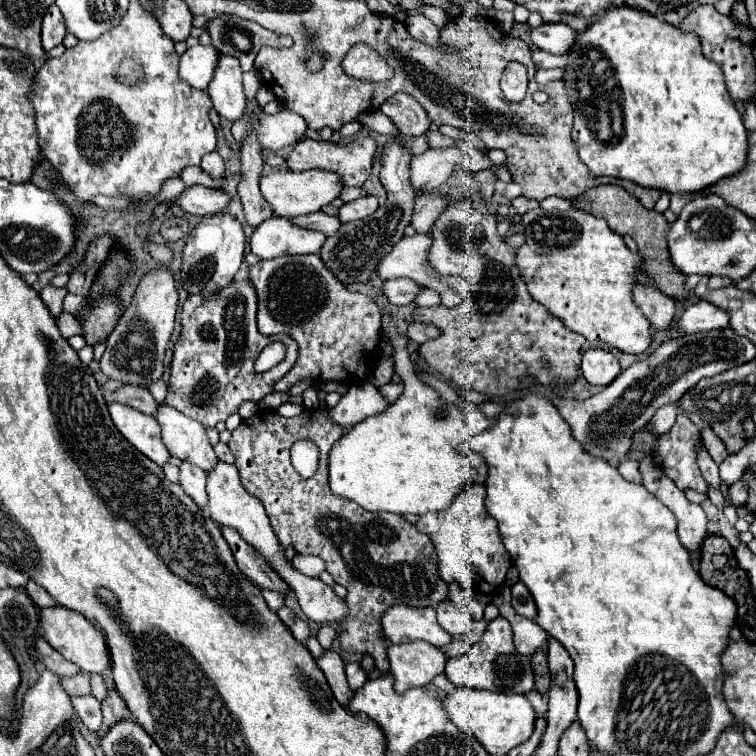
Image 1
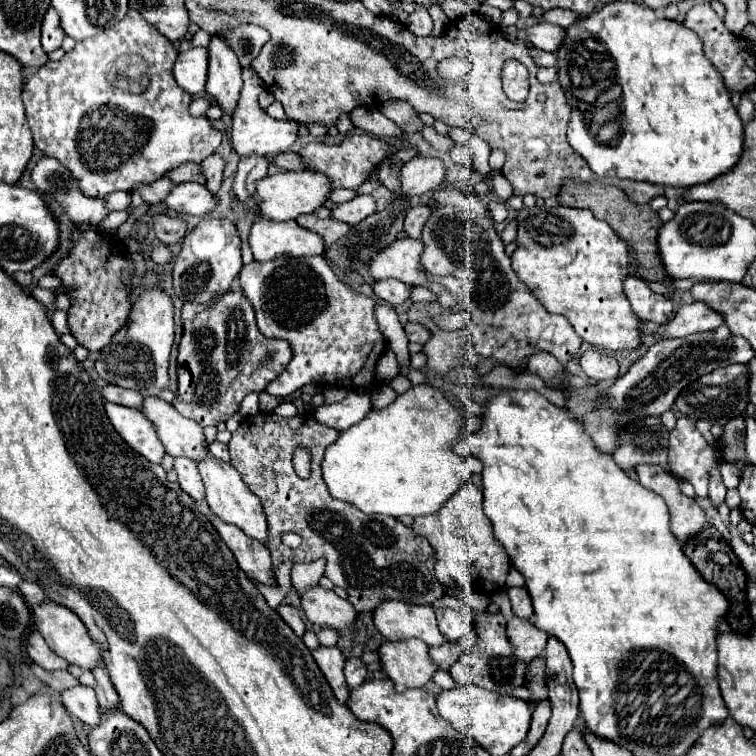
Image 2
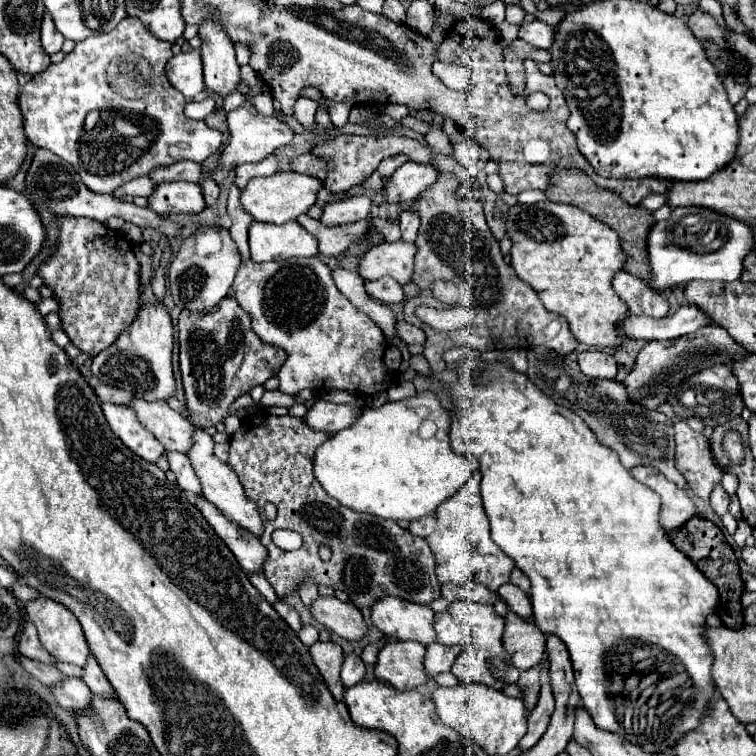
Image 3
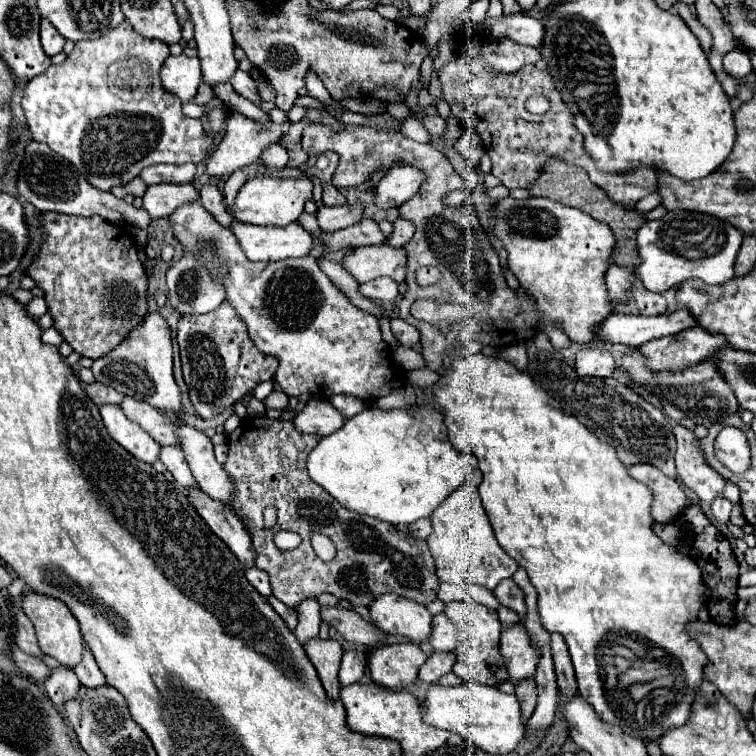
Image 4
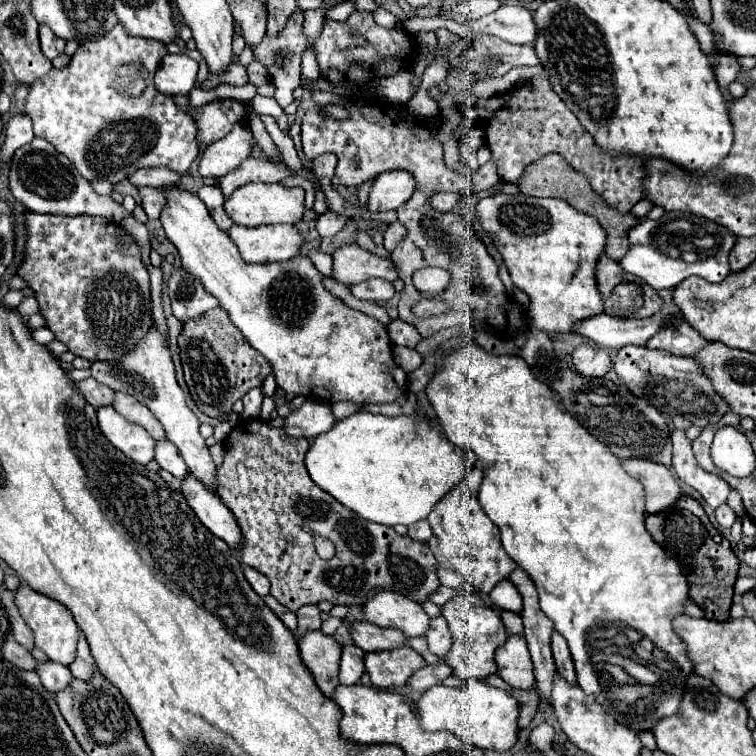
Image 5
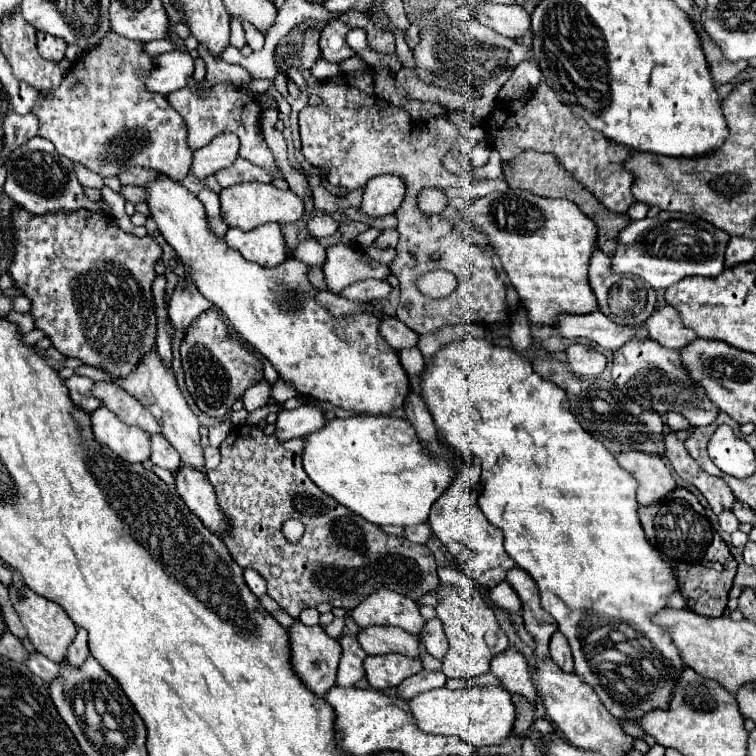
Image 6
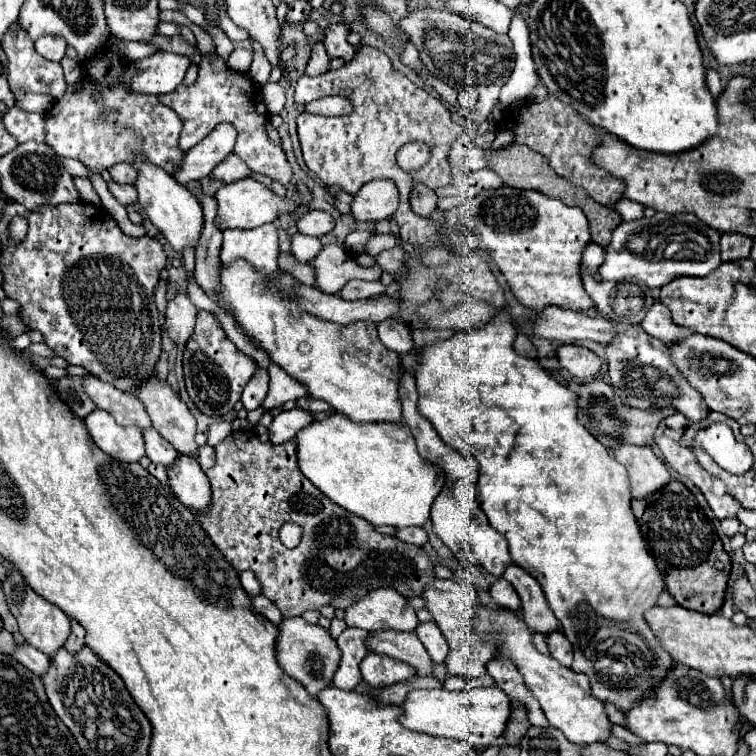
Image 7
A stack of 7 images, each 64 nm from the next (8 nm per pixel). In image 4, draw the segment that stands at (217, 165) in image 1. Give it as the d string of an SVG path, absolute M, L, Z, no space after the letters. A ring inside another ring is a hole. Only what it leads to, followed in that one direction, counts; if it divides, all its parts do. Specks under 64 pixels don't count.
M204 184L200 188L200 202L204 204L204 208L224 226L230 226L232 222L232 216L224 212L224 206L222 206L222 194L218 190L216 184Z

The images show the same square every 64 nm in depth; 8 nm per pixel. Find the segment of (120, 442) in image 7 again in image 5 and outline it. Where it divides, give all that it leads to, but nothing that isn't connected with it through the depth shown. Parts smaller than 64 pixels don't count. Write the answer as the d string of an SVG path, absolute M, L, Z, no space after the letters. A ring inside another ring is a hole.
M102 406L96 412L100 420L100 430L104 432L104 436L116 448L120 448L128 458L140 464L148 464L150 460L154 460L156 442L144 428L128 422L124 416L116 412L114 406Z

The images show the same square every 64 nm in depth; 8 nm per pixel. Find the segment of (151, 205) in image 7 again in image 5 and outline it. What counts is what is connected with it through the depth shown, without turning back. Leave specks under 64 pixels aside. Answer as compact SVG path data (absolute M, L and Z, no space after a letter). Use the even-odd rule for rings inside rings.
M166 186L166 194L168 204L162 210L160 220L166 236L182 256L182 266L198 276L204 288L220 300L220 306L224 306L250 346L272 362L278 388L294 396L306 396L328 404L334 404L338 400L352 400L360 406L394 402L406 392L408 376L394 362L386 328L376 318L358 312L346 306L340 298L332 296L322 284L324 276L316 270L308 256L296 256L284 262L248 264L246 260L242 260L228 232L216 226L208 208L196 194L180 186Z

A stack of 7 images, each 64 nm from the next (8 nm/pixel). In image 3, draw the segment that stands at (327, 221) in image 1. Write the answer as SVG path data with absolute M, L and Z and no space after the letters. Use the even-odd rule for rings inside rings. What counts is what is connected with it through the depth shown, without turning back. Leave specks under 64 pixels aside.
M308 214L300 216L298 222L312 234L318 236L320 242L320 254L324 256L338 256L340 252L344 252L344 248L348 248L352 242L364 238L370 220L362 220L362 222L352 222L352 224L336 224L336 226L328 226L322 224L320 220L310 218Z

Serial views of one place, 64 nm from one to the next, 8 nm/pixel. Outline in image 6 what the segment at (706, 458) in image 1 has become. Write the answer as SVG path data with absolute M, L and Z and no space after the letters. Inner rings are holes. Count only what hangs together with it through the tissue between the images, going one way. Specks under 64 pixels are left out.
M722 512L722 514L718 516L718 522L720 522L720 528L726 530L726 532L730 532L730 534L732 534L734 530L738 530L738 524L740 524L732 512Z

